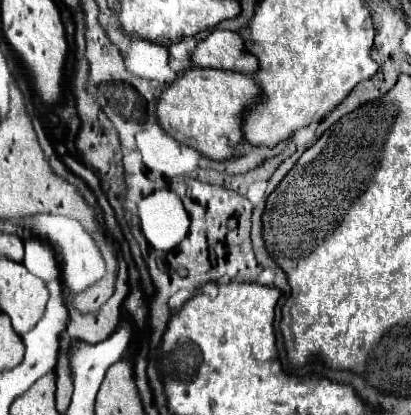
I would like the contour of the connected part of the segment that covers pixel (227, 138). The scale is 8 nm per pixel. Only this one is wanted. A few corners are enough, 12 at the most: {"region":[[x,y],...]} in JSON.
{"region":[[188,68],[158,98],[158,124],[210,160],[242,142],[252,76]]}

